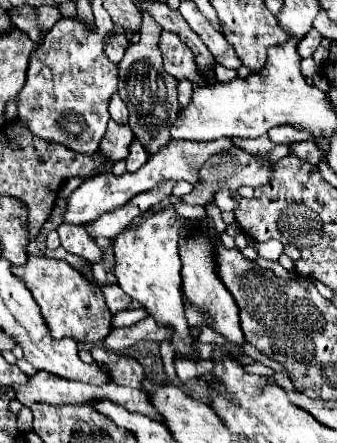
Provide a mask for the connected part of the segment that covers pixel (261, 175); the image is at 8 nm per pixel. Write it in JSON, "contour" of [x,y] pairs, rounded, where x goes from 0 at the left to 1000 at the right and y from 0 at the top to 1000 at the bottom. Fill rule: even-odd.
{"contour":[[[721,336],[680,341],[668,350],[709,350],[709,363],[685,368],[662,350],[620,359],[591,386],[596,413],[585,413],[579,427],[543,445],[549,458],[608,463],[608,458],[632,454],[638,436],[656,427],[703,431],[715,418],[769,422],[769,418],[798,413],[804,368],[780,368]]]}

